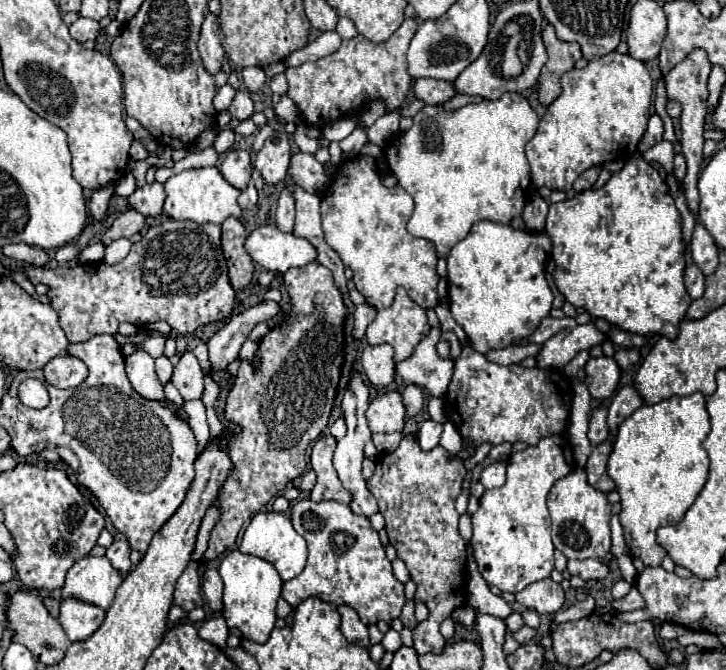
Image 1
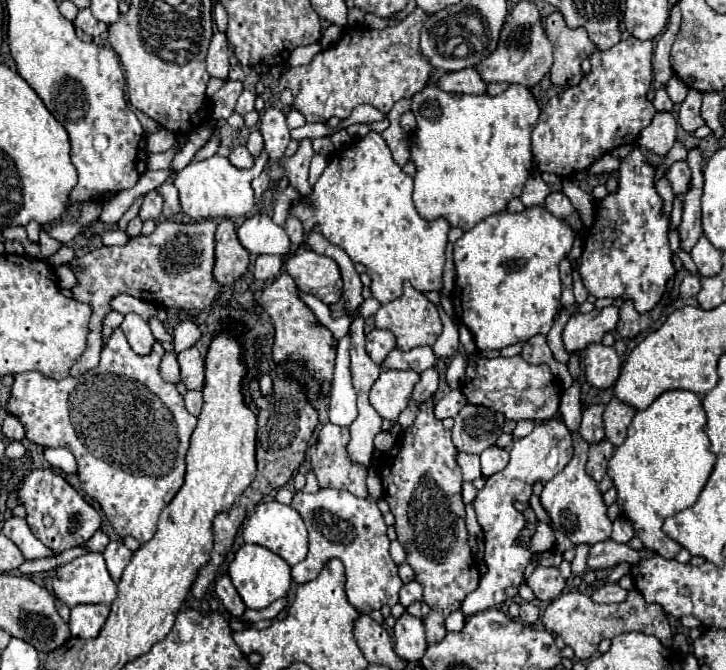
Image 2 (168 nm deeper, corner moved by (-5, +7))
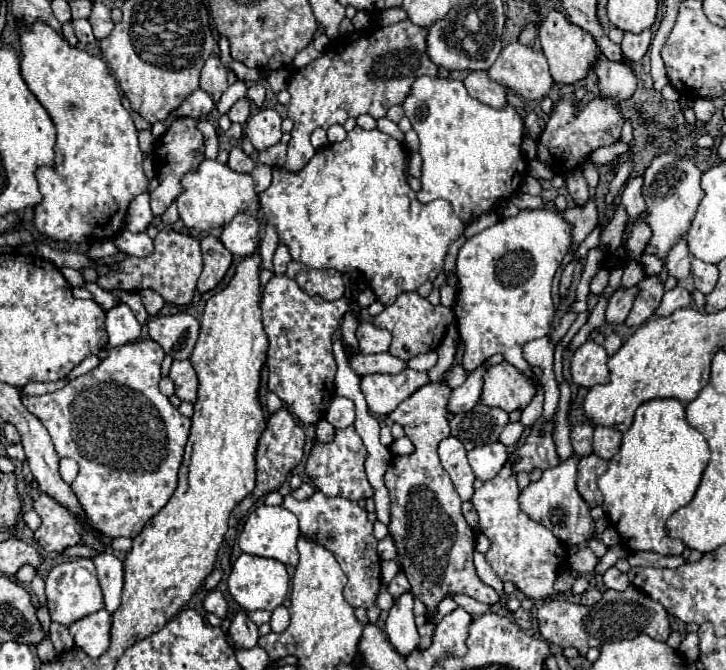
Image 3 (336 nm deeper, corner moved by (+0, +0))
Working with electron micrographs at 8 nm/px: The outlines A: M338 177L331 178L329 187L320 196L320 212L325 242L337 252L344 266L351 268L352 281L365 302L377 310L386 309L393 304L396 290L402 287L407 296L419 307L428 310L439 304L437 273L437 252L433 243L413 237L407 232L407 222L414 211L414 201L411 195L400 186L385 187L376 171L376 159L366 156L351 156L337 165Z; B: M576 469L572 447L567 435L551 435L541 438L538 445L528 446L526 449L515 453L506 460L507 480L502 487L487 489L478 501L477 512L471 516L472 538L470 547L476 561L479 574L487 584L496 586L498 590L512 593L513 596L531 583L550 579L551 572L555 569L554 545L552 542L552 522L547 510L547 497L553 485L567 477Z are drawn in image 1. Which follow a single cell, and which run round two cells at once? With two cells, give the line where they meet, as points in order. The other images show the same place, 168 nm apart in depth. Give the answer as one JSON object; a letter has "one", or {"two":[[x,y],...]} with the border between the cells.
{"A":"one","B":"one"}

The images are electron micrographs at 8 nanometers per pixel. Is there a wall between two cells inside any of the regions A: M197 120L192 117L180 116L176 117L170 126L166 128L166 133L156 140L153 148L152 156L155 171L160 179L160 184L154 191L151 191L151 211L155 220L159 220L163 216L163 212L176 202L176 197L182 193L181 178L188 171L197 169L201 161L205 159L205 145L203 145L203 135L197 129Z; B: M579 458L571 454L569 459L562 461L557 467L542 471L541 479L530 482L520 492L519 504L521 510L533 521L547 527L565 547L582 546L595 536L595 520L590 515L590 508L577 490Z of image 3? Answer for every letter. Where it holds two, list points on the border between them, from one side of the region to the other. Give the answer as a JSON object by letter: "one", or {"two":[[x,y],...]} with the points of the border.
{"A":"one","B":"one"}

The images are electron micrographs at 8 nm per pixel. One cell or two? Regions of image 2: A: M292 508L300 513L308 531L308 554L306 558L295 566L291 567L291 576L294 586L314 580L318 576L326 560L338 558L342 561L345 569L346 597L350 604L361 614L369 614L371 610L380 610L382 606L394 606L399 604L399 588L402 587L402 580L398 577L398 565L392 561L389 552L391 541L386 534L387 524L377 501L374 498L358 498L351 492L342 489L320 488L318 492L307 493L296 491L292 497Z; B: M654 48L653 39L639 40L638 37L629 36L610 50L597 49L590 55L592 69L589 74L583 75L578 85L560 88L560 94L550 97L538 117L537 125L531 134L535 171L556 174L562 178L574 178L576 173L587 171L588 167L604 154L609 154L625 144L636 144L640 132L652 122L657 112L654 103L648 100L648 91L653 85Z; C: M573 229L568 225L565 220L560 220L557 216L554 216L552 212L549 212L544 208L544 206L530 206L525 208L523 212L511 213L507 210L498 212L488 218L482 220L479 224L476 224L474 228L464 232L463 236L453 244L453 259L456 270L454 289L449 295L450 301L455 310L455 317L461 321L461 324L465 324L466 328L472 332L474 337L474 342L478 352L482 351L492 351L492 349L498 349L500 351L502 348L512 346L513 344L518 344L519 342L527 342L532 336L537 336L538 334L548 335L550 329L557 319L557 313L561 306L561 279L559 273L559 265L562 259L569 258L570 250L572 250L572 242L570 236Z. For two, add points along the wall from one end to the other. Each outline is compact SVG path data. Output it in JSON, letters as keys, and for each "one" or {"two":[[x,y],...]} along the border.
{"A":"one","B":"one","C":"one"}

